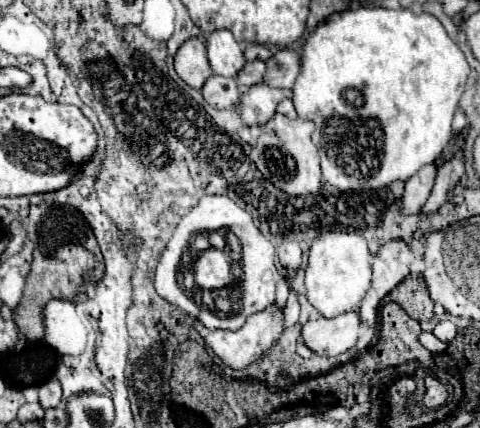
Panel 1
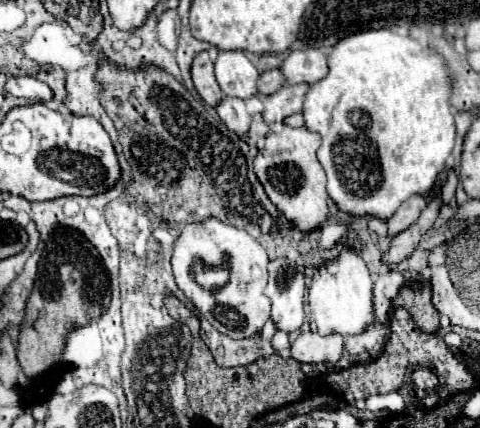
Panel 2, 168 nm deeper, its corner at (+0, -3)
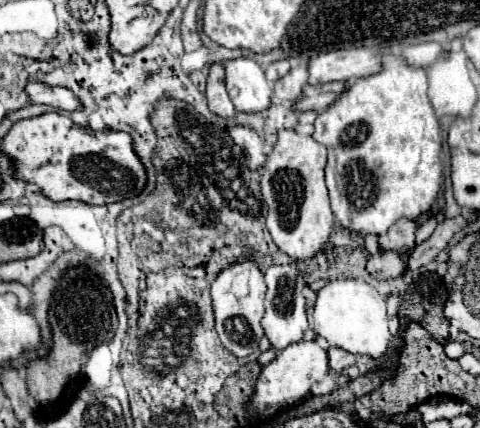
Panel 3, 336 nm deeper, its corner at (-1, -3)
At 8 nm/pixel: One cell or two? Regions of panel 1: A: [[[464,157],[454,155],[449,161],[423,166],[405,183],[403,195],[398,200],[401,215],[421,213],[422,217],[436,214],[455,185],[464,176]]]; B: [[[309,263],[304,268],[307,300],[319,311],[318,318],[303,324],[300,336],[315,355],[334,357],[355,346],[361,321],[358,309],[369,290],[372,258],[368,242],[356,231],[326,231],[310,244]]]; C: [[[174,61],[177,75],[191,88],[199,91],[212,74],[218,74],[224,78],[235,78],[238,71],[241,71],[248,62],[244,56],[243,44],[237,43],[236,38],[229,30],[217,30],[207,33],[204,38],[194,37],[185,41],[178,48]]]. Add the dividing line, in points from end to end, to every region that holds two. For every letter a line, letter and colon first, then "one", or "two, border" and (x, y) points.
A: two, border (438, 166), (430, 194), (422, 204), (420, 212)
B: two, border (357, 311), (340, 313), (332, 317), (321, 316)
C: two, border (204, 37), (205, 53), (214, 73)

